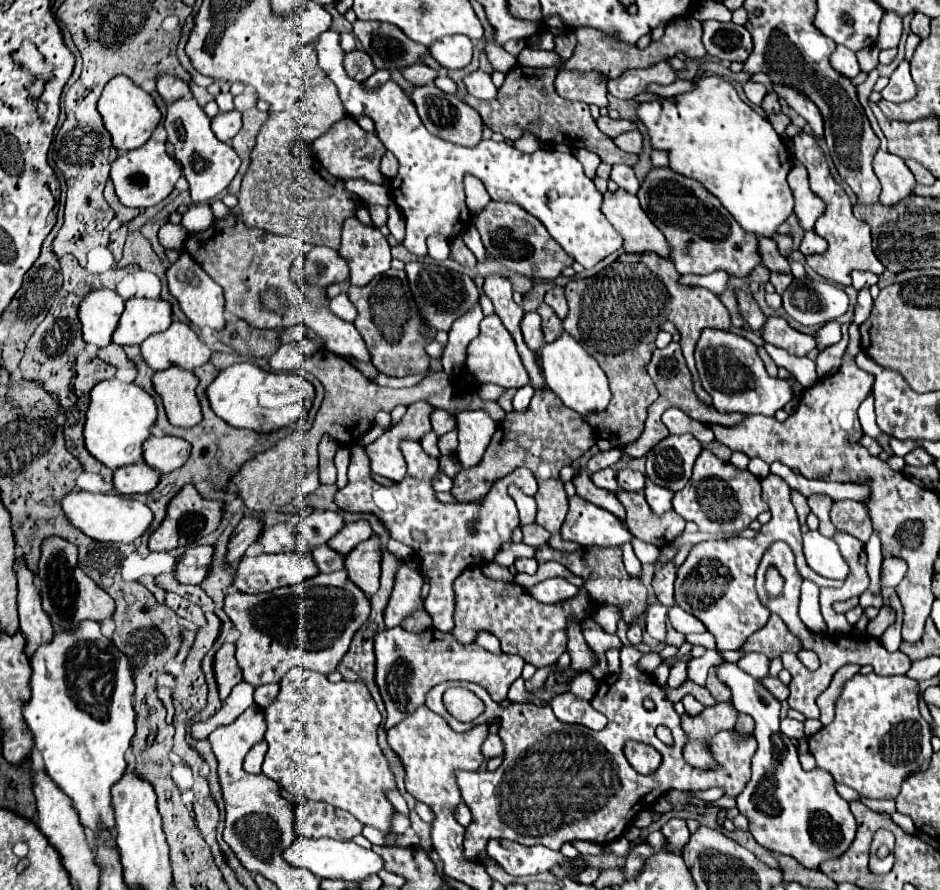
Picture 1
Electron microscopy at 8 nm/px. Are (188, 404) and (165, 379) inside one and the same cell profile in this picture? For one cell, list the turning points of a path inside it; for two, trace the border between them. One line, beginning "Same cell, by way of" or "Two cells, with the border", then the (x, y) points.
Same cell, by way of (173, 392)

